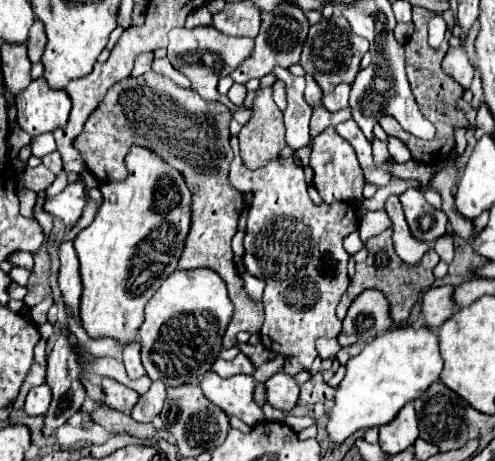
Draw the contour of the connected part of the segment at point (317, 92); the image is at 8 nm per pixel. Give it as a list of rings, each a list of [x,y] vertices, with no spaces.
[[[307,81],[307,87],[305,87],[305,101],[311,105],[311,109],[321,109],[321,107],[315,107],[315,103],[319,103],[321,99],[321,89],[317,87],[315,81]]]

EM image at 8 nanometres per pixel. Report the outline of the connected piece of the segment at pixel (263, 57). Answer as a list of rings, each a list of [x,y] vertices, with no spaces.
[[[281,5],[271,13],[261,13],[261,31],[255,37],[255,51],[245,63],[241,63],[231,73],[231,79],[235,83],[247,83],[253,77],[263,77],[263,75],[271,73],[275,65],[289,67],[293,63],[297,63],[301,47],[303,47],[303,41],[307,37],[307,31],[309,31],[307,17],[303,15],[303,11],[299,11],[293,5]]]

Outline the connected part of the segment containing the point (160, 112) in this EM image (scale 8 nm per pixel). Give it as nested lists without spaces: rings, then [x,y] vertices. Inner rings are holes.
[[[149,71],[141,77],[127,77],[115,83],[107,91],[103,103],[91,113],[91,119],[87,119],[83,133],[73,139],[73,147],[81,151],[87,169],[99,181],[119,181],[127,177],[123,159],[131,145],[157,151],[167,163],[171,163],[171,167],[185,175],[193,193],[193,225],[187,235],[185,251],[179,259],[179,269],[209,267],[225,279],[235,313],[225,331],[223,347],[239,345],[235,339],[239,331],[259,333],[263,325],[263,307],[247,297],[243,279],[233,265],[231,237],[237,233],[245,195],[229,183],[229,163],[233,159],[229,145],[229,121],[231,111],[223,103],[205,101],[193,89],[183,89],[169,77]]]

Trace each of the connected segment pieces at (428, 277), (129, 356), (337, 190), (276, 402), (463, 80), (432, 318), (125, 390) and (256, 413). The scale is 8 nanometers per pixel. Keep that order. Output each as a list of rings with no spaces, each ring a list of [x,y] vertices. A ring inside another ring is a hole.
[[[393,227],[385,229],[381,235],[371,237],[371,239],[365,241],[365,249],[369,251],[369,255],[367,255],[367,261],[357,263],[357,273],[355,273],[355,277],[351,279],[349,289],[347,289],[345,295],[341,297],[341,303],[337,305],[337,315],[339,315],[339,319],[345,317],[349,305],[353,303],[353,299],[355,299],[361,291],[375,287],[375,289],[381,291],[381,293],[387,297],[387,301],[391,303],[391,319],[393,319],[393,323],[395,323],[395,325],[405,323],[407,317],[409,317],[411,307],[419,301],[421,293],[425,293],[427,287],[433,285],[433,281],[435,281],[435,277],[433,277],[433,267],[439,263],[439,255],[431,249],[431,251],[425,253],[425,257],[423,257],[417,265],[407,265],[407,263],[403,263],[403,259],[399,259],[399,255],[395,253],[395,247],[393,247],[393,243],[391,243],[391,231],[393,231]]]
[[[133,341],[129,343],[125,349],[123,349],[123,355],[121,355],[125,367],[127,367],[127,375],[131,379],[137,379],[141,375],[145,375],[145,369],[141,365],[141,359],[139,359],[139,341]]]
[[[327,127],[323,133],[319,133],[315,137],[309,167],[313,167],[313,171],[315,171],[315,183],[313,185],[325,203],[333,203],[333,201],[341,201],[341,199],[349,201],[349,203],[361,203],[363,201],[363,185],[365,183],[363,183],[361,165],[357,161],[357,155],[355,155],[351,143],[347,143],[335,131],[335,127]]]
[[[277,371],[273,377],[265,381],[265,393],[267,393],[267,403],[271,403],[275,409],[289,413],[299,399],[299,385],[287,373]]]
[[[451,47],[443,59],[443,71],[449,73],[455,81],[459,81],[465,89],[469,89],[473,81],[473,67],[471,61],[461,47]]]
[[[441,285],[431,287],[423,295],[423,313],[425,313],[425,325],[437,331],[455,311],[455,299],[453,299],[455,287],[453,285]]]
[[[111,377],[103,379],[103,391],[105,391],[105,403],[107,403],[107,407],[117,409],[117,411],[133,409],[133,405],[139,399],[137,391],[129,389],[127,385],[123,385],[123,383],[119,383],[119,381],[111,379]]]
[[[209,371],[199,381],[199,387],[203,389],[205,397],[217,407],[221,407],[227,415],[235,415],[251,427],[265,421],[261,407],[253,403],[255,379],[251,375],[233,375],[223,379]]]

